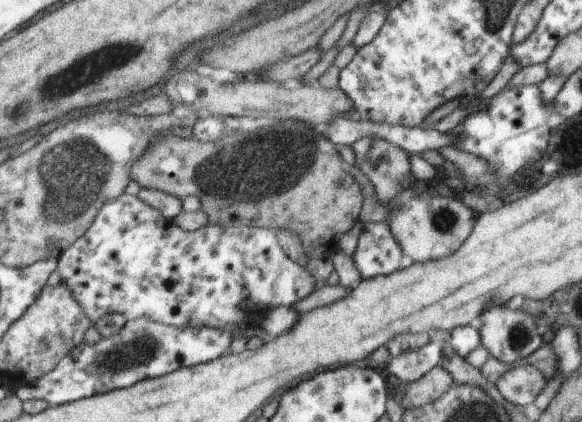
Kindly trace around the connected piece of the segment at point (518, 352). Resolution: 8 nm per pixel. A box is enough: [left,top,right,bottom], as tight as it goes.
[478,302,544,363]

